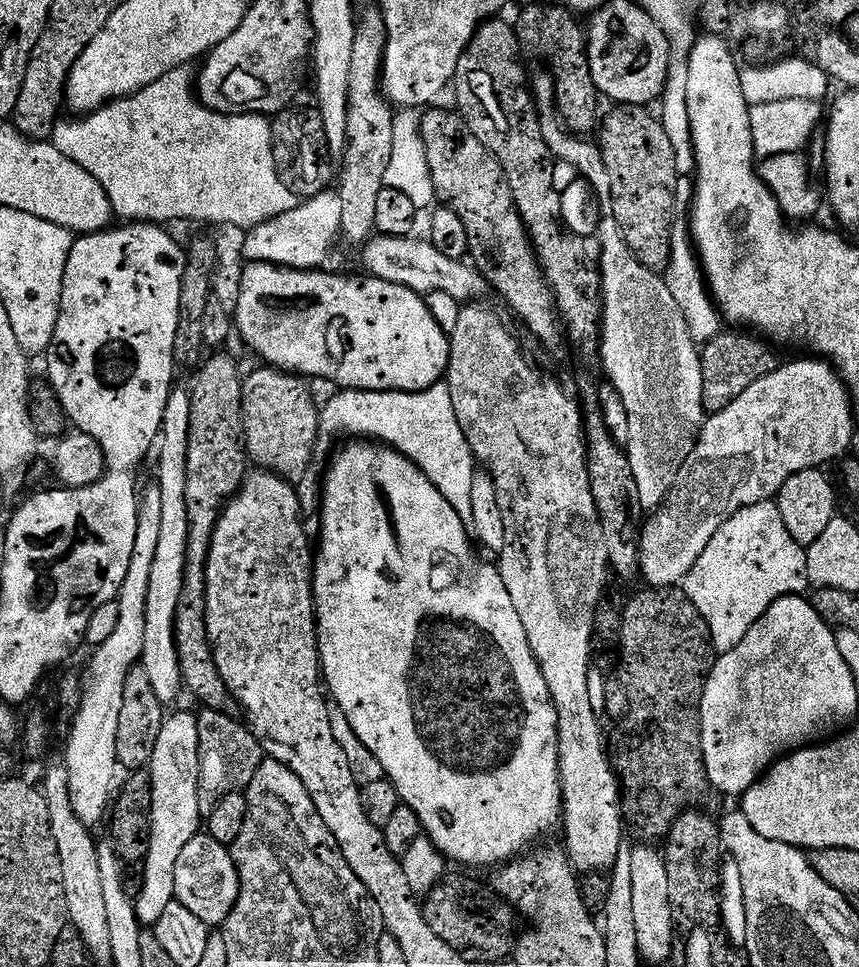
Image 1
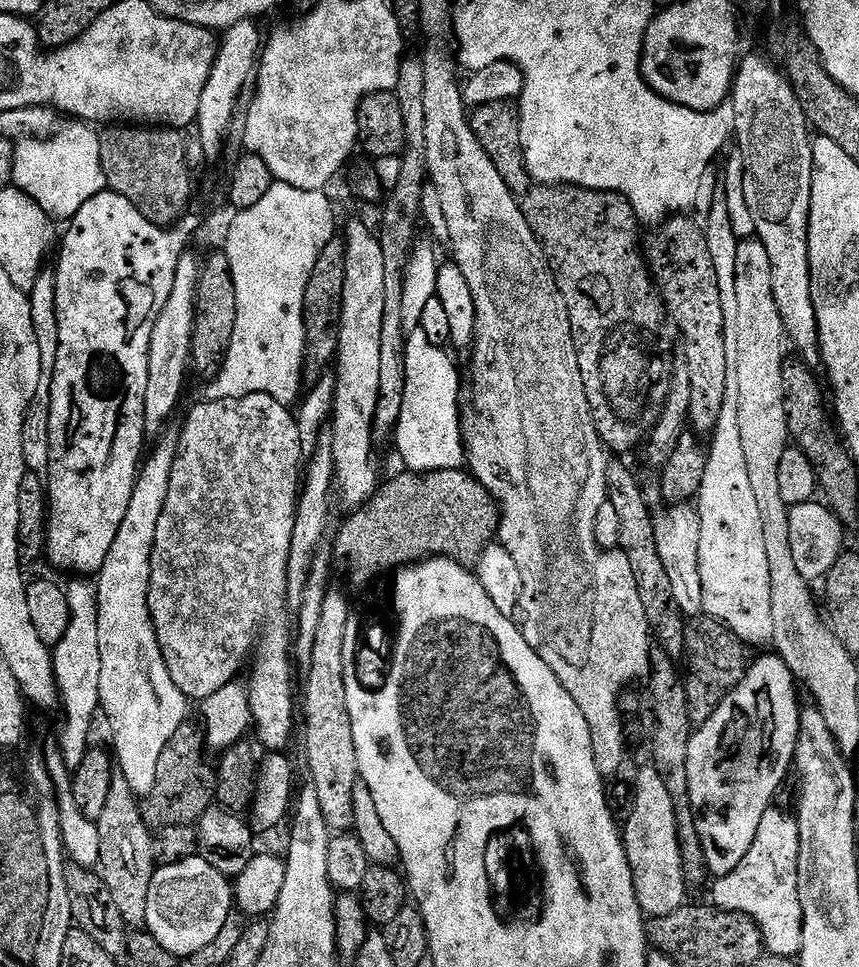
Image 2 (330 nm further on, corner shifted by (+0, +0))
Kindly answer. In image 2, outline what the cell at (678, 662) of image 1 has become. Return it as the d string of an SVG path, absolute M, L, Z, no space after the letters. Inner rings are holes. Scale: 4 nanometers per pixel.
M696 618L687 625L686 644L686 683L690 718L693 725L699 726L710 719L714 710L718 710L720 703L738 686L738 682L742 682L742 678L748 672L750 648L742 638L738 638L738 634L734 634L726 625L711 618Z

